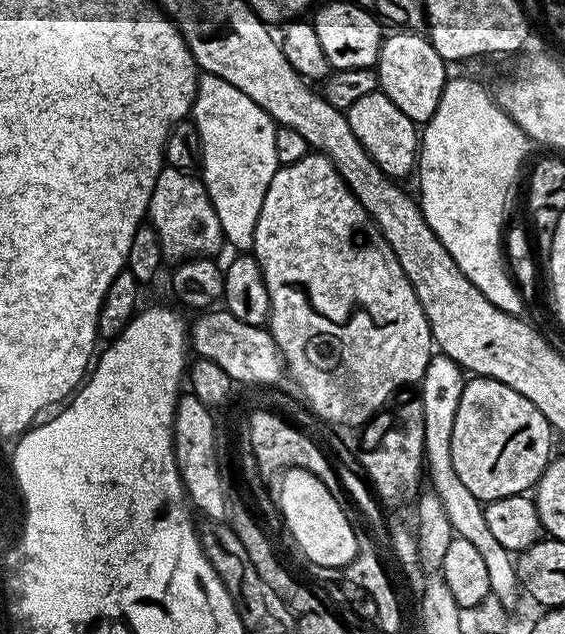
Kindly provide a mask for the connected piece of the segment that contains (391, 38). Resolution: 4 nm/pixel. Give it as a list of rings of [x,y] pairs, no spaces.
[[[398,30],[390,32],[383,37],[382,47],[378,53],[378,90],[388,96],[388,100],[392,100],[392,104],[396,104],[396,108],[400,108],[400,112],[404,112],[404,116],[408,116],[408,120],[412,120],[416,124],[424,124],[432,116],[432,112],[436,112],[436,104],[440,104],[440,96],[444,92],[448,81],[448,63],[440,56],[440,52],[436,52],[436,48],[432,48],[429,37],[425,33],[415,32],[412,30]]]

